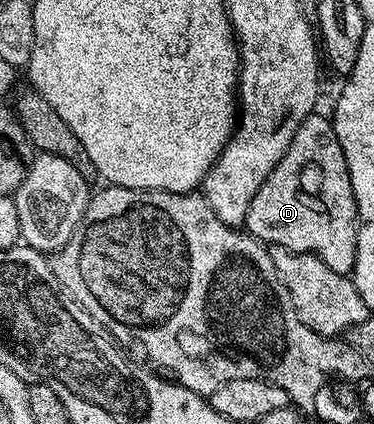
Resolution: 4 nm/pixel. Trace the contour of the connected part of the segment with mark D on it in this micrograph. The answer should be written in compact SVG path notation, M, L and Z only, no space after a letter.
M320 113L308 115L299 125L295 137L291 137L291 145L287 145L287 153L271 169L267 181L255 193L251 201L251 209L247 209L244 230L254 239L260 239L270 248L282 247L299 253L317 255L327 265L327 269L335 269L335 273L352 276L357 252L357 206L355 193L351 189L351 177L347 173L347 161L343 157L343 145L339 145L339 137L335 137L335 129L328 118Z

